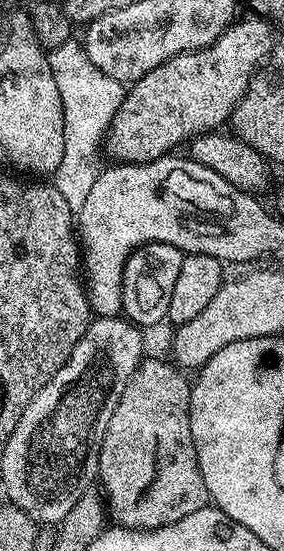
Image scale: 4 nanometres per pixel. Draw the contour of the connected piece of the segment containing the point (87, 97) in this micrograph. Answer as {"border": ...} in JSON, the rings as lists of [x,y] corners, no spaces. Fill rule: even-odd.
{"border":[[[70,40],[67,44],[59,44],[59,48],[48,51],[48,58],[55,85],[59,88],[59,96],[62,97],[63,137],[66,141],[63,147],[62,162],[55,173],[55,185],[59,192],[63,192],[63,200],[67,200],[69,207],[76,212],[83,208],[83,200],[87,200],[87,192],[91,192],[91,184],[95,184],[99,173],[97,150],[99,154],[105,134],[109,131],[111,120],[115,116],[115,112],[119,112],[127,90],[122,82],[111,80],[111,76],[99,72],[99,68],[95,68],[95,64],[91,64],[85,47],[80,41]]]}

